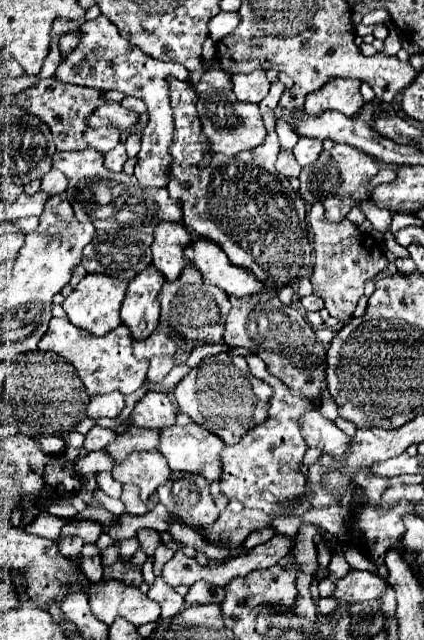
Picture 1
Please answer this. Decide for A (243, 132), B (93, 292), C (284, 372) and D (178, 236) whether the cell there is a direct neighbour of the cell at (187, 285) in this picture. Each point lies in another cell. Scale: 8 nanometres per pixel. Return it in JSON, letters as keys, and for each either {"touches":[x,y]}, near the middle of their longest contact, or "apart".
{"A":"apart","B":"apart","C":{"touches":[225,317]},"D":{"touches":[177,277]}}

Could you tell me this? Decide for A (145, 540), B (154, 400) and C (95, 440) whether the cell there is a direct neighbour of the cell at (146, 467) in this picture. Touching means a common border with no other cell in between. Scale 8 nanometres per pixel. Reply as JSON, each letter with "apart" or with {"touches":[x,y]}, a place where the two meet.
{"A":"apart","B":"apart","C":"apart"}

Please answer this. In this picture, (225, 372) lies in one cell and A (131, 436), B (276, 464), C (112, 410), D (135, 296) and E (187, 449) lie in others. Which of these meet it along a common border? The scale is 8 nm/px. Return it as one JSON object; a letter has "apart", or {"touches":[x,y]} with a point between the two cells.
{"A":"apart","B":{"touches":[268,402]},"C":"apart","D":"apart","E":{"touches":[210,431]}}

